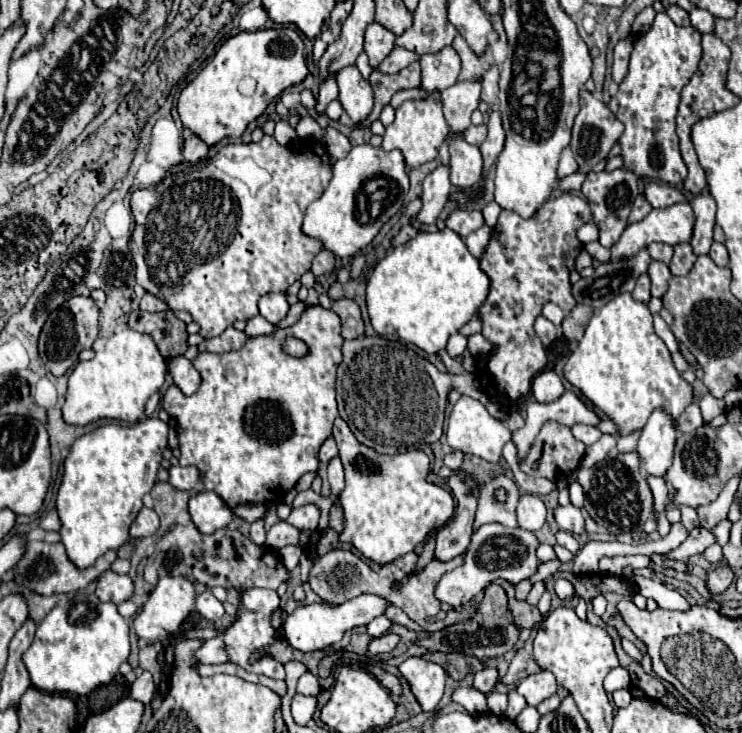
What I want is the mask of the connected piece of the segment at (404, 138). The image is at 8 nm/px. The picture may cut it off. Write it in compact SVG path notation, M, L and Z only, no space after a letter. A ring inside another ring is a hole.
M434 90L434 92L428 92L428 96L424 100L406 100L396 110L396 120L390 126L386 126L382 148L384 150L392 150L392 148L402 150L406 164L410 168L416 168L416 166L422 166L424 162L434 160L446 138L448 138L448 124L442 114L440 92Z

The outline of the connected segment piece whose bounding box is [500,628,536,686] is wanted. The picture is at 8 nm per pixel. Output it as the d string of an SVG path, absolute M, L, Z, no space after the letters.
M536 628L532 630L530 638L524 642L524 646L516 652L506 676L500 680L502 684L518 684L522 678L534 674L534 656L532 656L532 640L534 640L534 634L536 634Z

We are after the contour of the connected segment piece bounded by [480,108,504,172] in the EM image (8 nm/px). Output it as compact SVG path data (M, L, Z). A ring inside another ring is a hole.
M492 108L490 120L488 120L486 126L490 126L490 132L488 132L488 138L480 144L480 152L482 152L482 156L484 156L484 172L490 168L490 164L496 162L498 154L500 154L502 148L504 148L502 118L500 118L500 112L498 112L496 108Z

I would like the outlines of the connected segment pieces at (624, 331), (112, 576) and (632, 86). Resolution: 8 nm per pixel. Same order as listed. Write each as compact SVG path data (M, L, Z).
M628 292L594 312L584 338L564 366L564 378L616 424L620 436L642 430L656 408L672 414L678 430L680 414L694 400L692 384L680 376L668 348L654 334L648 306L636 302Z
M104 572L98 578L98 586L96 586L96 596L102 602L114 602L120 604L124 600L128 600L134 592L134 584L130 576L120 576L116 572Z
M658 12L652 28L638 36L634 40L634 52L630 58L630 72L624 78L624 82L618 86L618 92L610 100L610 110L616 114L616 118L624 124L624 134L618 138L620 144L620 156L624 162L624 170L630 170L638 174L640 178L656 178L670 186L680 186L686 178L686 164L678 150L678 136L676 136L676 112L680 104L680 92L684 84L694 76L698 62L702 58L702 46L700 46L702 34L688 26L676 26L666 12Z

